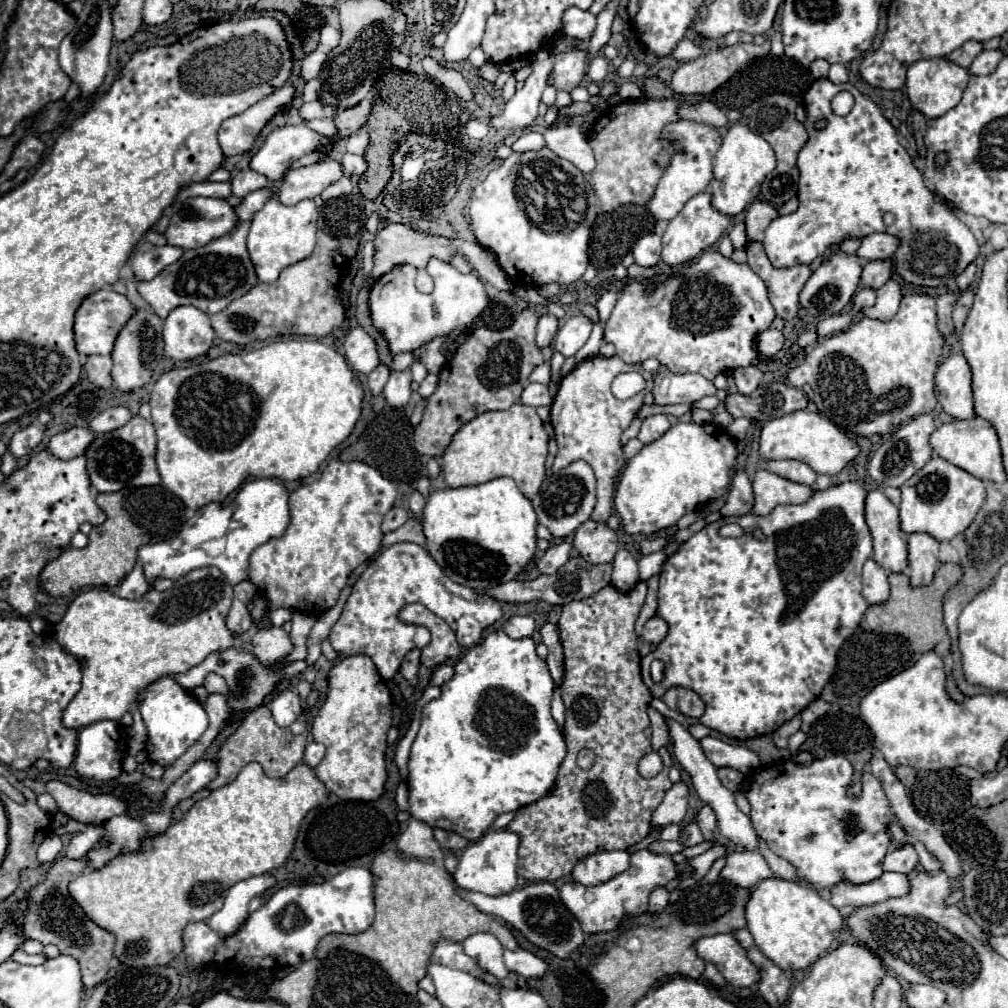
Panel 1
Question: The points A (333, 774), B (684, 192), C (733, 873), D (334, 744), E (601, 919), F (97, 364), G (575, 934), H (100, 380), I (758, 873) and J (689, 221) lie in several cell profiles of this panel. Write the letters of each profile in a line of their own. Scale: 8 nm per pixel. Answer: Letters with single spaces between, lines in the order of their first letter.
A D
B
C I
E
F H
G
J

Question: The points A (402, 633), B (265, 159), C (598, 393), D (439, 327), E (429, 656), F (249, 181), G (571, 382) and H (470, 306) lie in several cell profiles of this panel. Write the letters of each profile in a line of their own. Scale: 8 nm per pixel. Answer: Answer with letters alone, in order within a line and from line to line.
A
B
C G
D H
E
F

